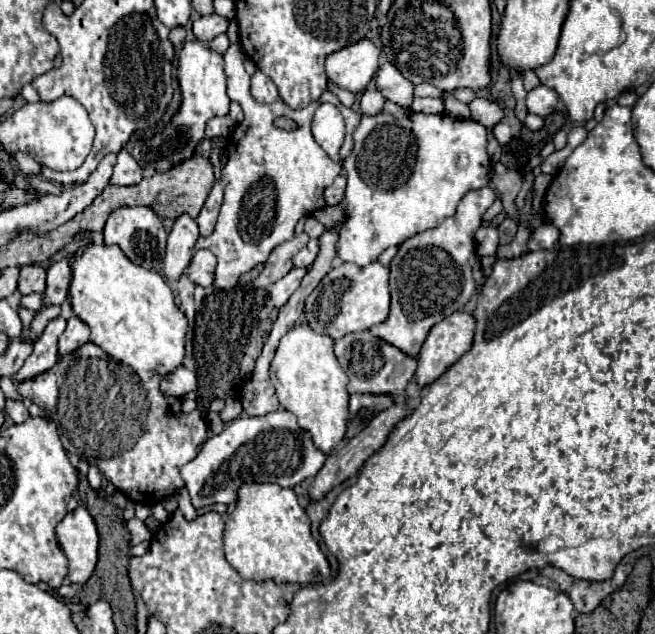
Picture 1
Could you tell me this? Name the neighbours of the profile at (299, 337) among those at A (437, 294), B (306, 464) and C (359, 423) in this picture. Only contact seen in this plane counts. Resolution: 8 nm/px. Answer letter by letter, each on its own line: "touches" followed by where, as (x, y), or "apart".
A: apart
B: touches (304, 430)
C: touches (346, 418)

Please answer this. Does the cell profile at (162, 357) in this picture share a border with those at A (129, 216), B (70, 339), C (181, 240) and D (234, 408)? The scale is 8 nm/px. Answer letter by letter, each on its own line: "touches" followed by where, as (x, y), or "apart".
A: touches (129, 258)
B: touches (85, 324)
C: touches (167, 281)
D: apart

